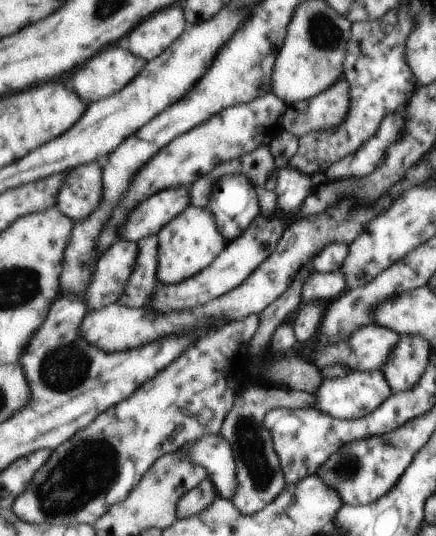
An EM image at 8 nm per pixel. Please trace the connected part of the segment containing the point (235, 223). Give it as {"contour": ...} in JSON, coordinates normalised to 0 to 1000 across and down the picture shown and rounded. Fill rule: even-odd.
{"contour":[[[560,326],[516,328],[493,349],[479,388],[498,405],[507,435],[521,450],[541,448],[599,396],[596,353]]]}

